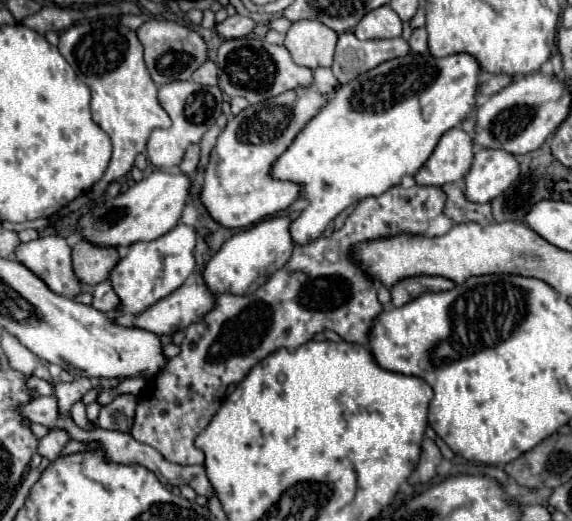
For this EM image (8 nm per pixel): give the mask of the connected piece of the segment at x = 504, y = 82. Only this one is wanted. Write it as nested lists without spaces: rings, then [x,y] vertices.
[[[491,75],[491,77],[487,77],[487,79],[479,85],[477,95],[483,95],[483,97],[495,95],[495,93],[499,93],[503,87],[507,87],[511,81],[513,81],[513,77],[507,77],[507,75]]]

